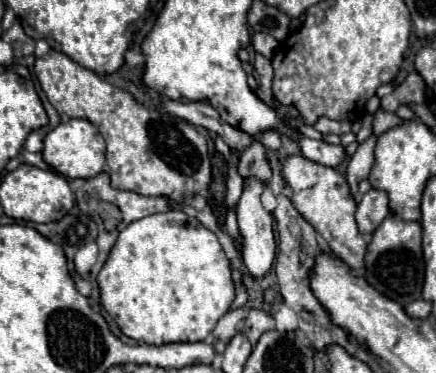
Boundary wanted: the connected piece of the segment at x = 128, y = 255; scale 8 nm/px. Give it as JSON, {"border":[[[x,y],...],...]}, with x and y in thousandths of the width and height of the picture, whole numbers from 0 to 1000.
{"border":[[[388,560],[305,592],[291,603],[236,710],[222,759],[232,769],[232,812],[241,834],[268,861],[278,887],[337,925],[378,920],[447,920],[466,914],[525,834],[539,802],[539,759],[530,748],[530,705],[489,619],[479,619],[452,582],[415,560]]]}

